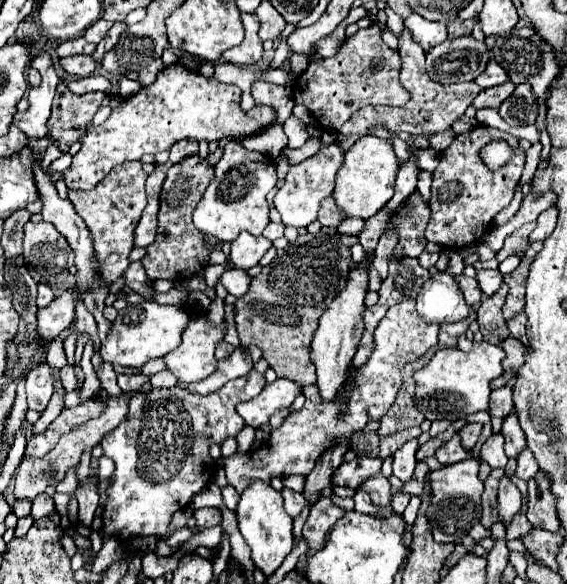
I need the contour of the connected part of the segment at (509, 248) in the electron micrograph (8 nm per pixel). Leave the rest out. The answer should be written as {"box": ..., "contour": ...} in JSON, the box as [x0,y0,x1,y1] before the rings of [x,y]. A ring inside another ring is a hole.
{"box":[497,221,537,261],"contour":[[[531,221],[531,223],[523,225],[523,227],[519,227],[517,231],[513,231],[513,233],[505,239],[501,251],[497,253],[497,261],[503,261],[503,259],[507,259],[507,257],[513,255],[513,253],[523,255],[523,251],[525,251],[527,245],[529,245],[529,233],[535,229],[535,225],[537,225],[537,223]]]}

